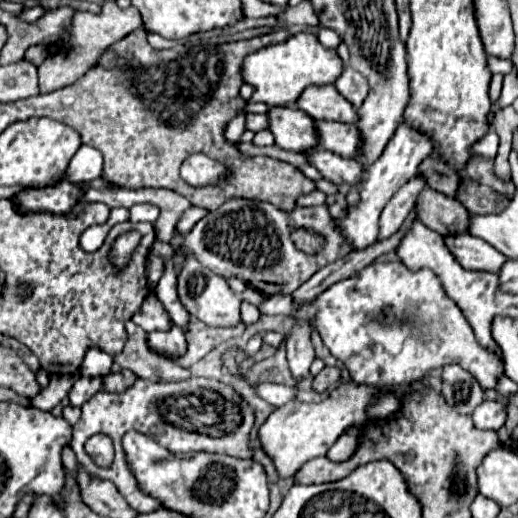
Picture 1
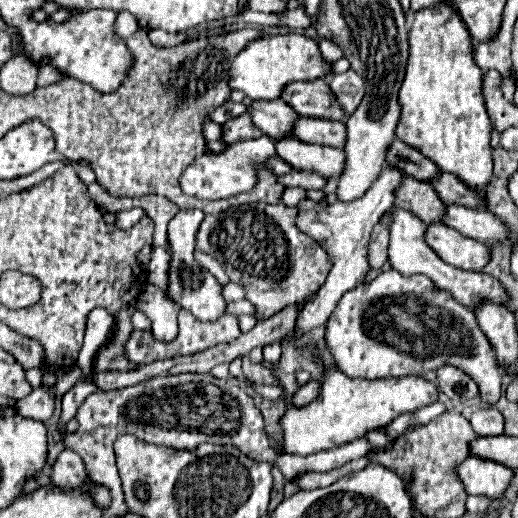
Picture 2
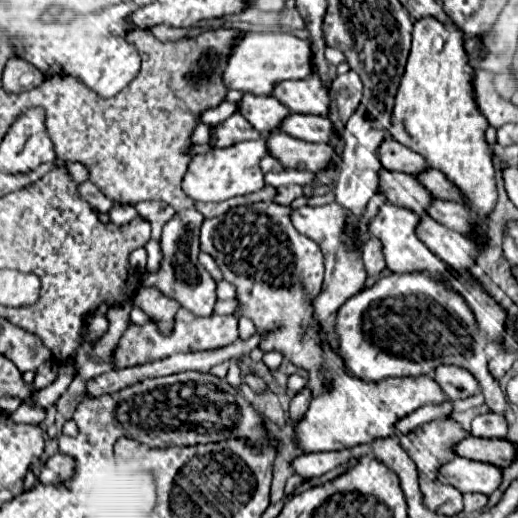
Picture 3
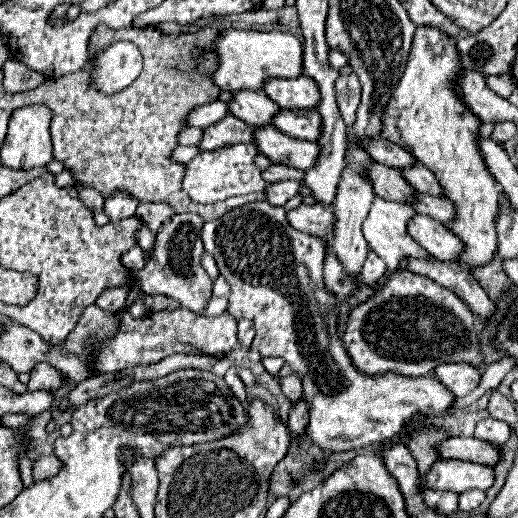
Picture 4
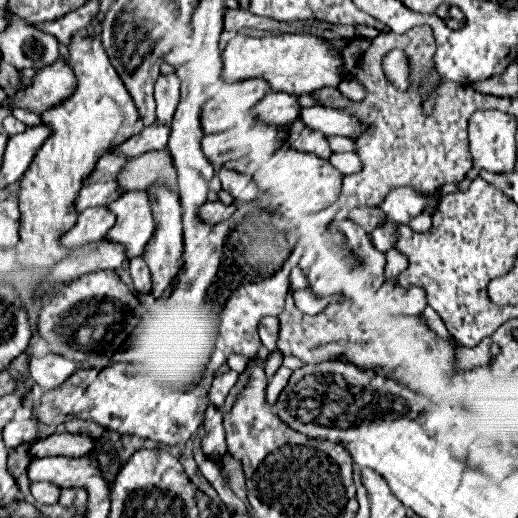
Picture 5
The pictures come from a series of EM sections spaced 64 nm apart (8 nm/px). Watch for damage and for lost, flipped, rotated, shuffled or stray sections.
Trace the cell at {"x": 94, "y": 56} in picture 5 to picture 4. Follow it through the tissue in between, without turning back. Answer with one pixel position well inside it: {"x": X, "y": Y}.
{"x": 426, "y": 117}

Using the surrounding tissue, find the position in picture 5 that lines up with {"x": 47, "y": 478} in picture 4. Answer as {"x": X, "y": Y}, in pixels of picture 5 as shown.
{"x": 468, "y": 472}

